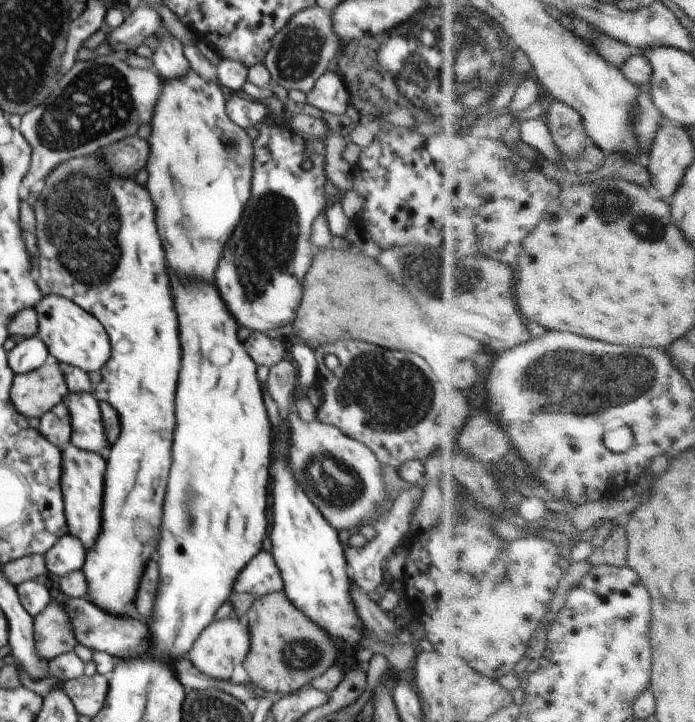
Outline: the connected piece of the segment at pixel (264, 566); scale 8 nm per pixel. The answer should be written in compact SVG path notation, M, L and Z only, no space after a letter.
M264 550L248 562L234 586L235 592L255 594L256 598L281 590L280 570L276 567L271 552Z

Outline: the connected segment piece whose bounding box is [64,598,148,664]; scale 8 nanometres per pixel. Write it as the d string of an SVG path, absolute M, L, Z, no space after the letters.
M71 598L64 604L71 629L77 639L74 653L86 664L92 660L93 651L103 651L110 656L134 656L140 654L142 648L148 646L146 642L146 624L132 620L132 618L114 618L112 614L104 612L93 602L87 602L84 598Z

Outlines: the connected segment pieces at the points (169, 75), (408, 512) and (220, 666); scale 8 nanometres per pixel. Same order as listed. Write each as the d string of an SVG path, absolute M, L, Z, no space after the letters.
M161 25L156 34L161 44L153 52L153 62L164 81L183 78L191 69L183 54L183 45Z
M415 485L402 490L394 498L390 509L383 518L373 523L378 536L372 541L368 541L363 548L352 548L350 545L344 546L343 554L347 563L347 574L352 582L365 593L377 591L383 582L385 561L395 552L399 542L411 532L411 521L418 507L419 501L423 497L424 485Z
M227 617L224 620L213 621L198 636L198 642L194 642L188 660L200 668L203 674L214 679L230 680L236 666L243 665L250 649L249 628L245 620L237 617Z

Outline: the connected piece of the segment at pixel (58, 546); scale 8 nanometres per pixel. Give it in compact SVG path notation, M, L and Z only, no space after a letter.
M72 534L60 538L44 555L48 572L59 577L83 568L87 556L83 545Z

